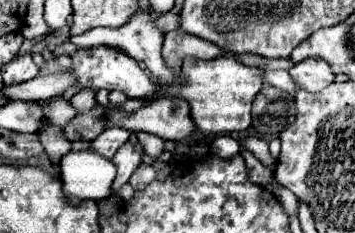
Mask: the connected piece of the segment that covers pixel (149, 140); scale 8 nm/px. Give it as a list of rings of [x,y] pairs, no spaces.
[[[136,133],[136,137],[150,157],[158,157],[160,153],[164,153],[164,139],[160,139],[152,133]]]

